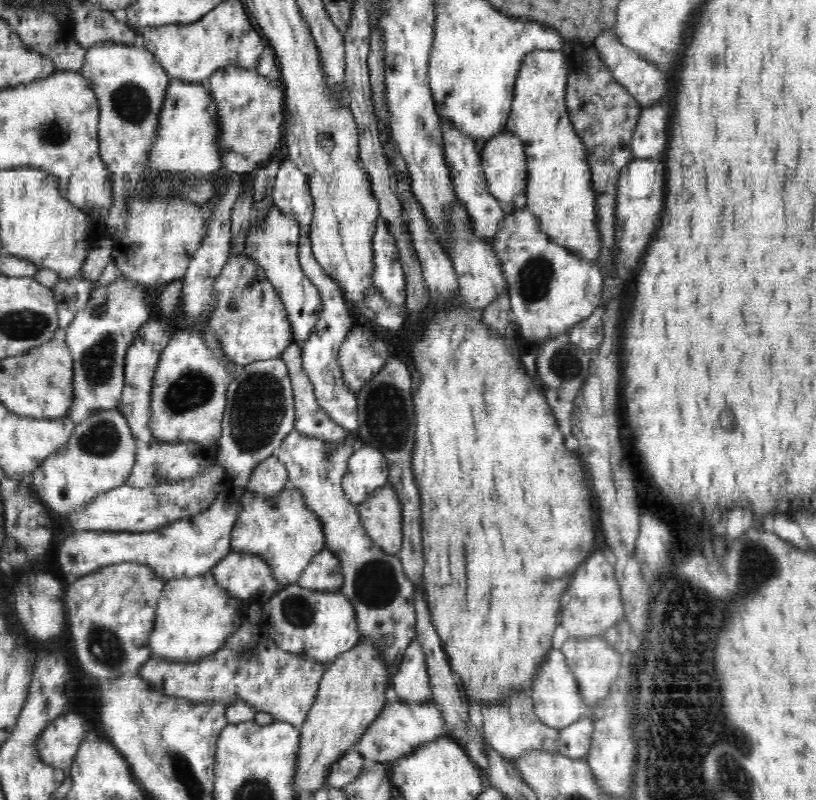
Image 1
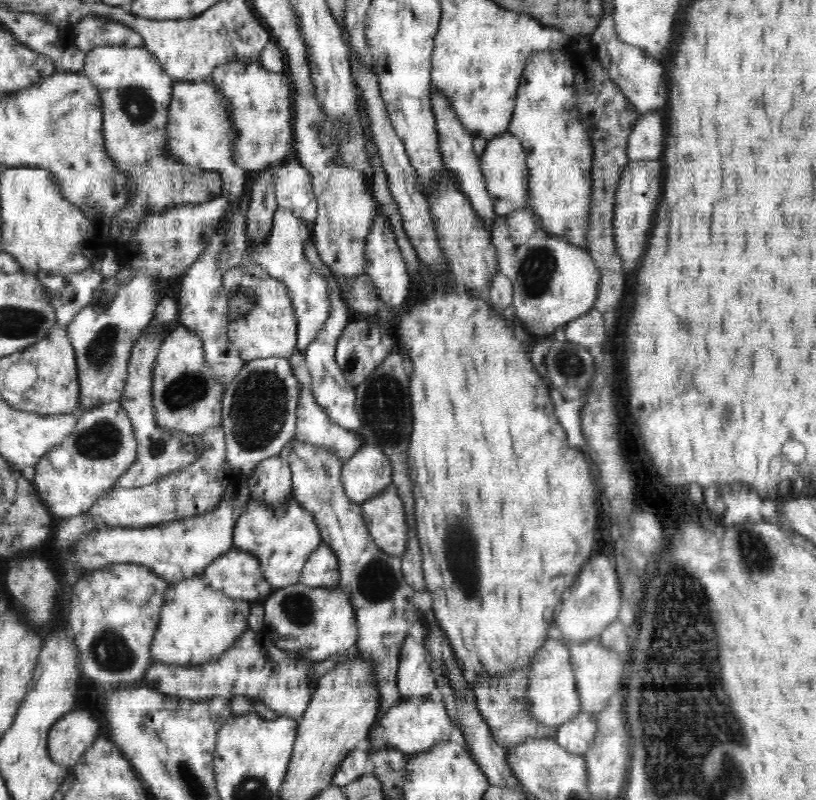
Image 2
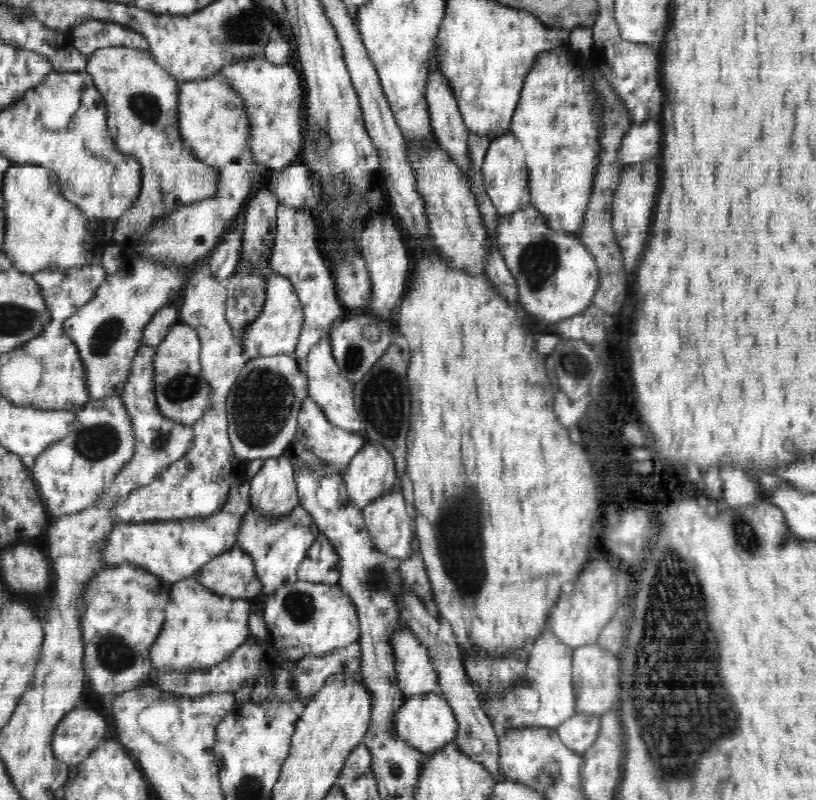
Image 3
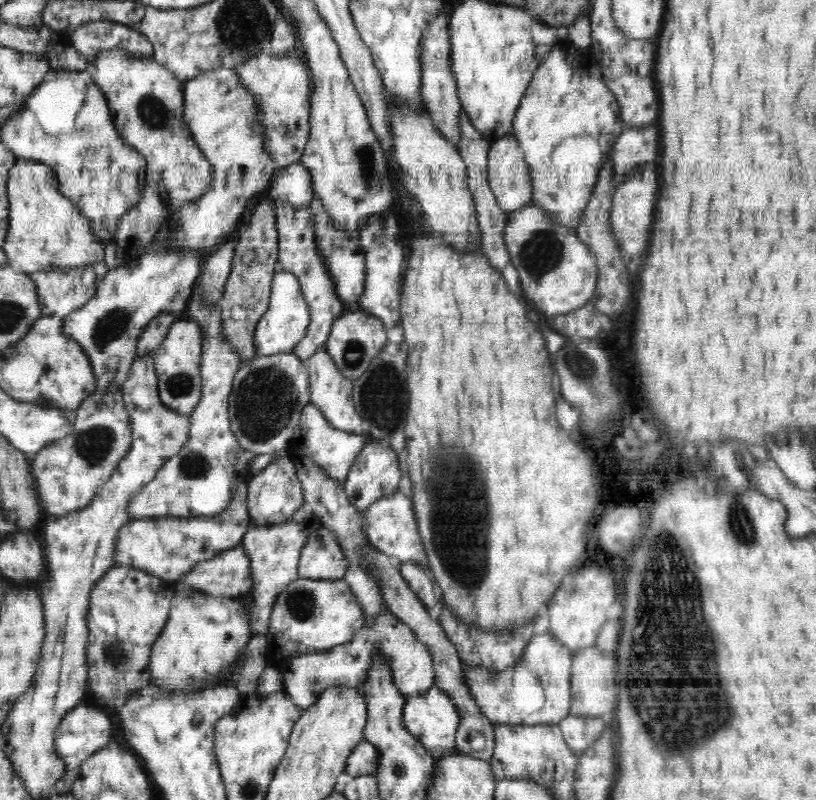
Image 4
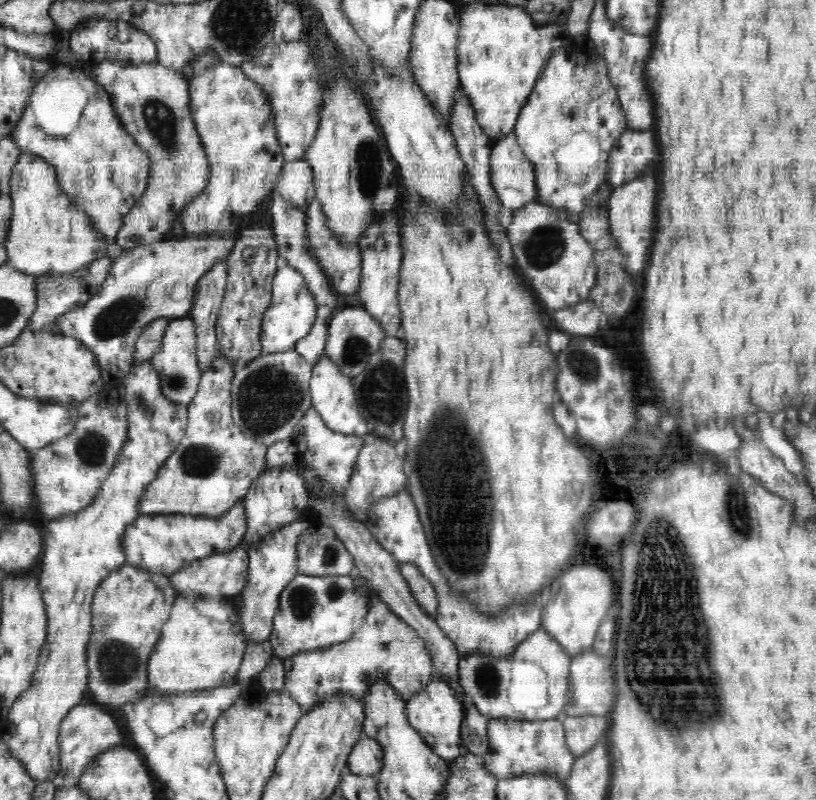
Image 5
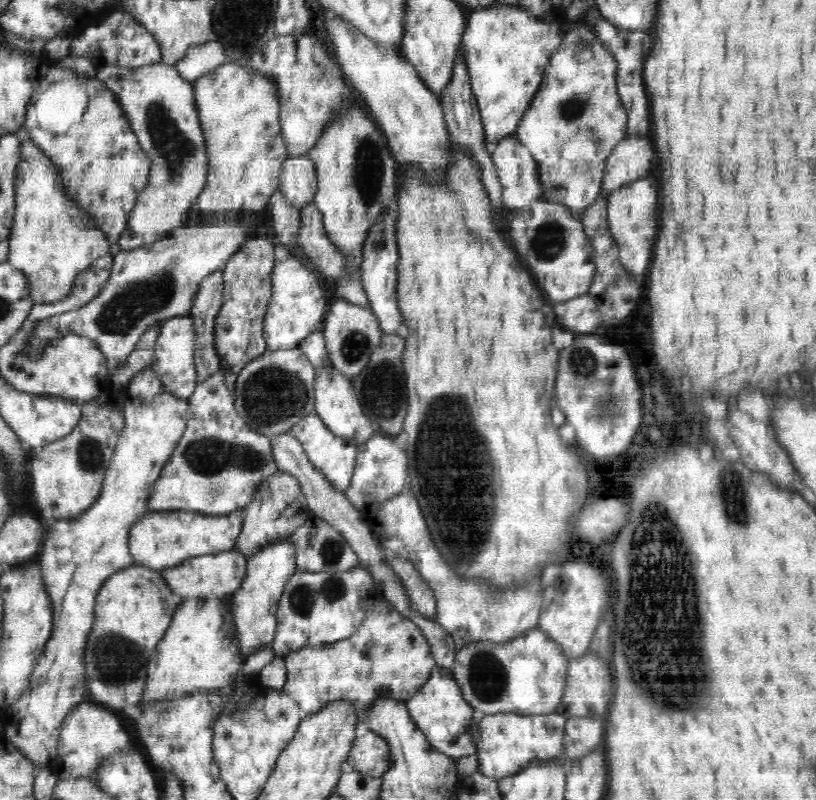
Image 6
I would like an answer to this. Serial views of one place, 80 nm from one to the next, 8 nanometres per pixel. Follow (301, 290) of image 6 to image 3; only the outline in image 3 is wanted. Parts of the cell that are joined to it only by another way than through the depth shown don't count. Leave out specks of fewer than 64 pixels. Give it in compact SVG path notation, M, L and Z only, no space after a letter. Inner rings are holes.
M266 272L266 304L262 312L247 326L243 332L241 340L241 349L244 356L249 359L258 357L274 356L276 354L286 353L296 357L297 342L303 325L304 311L298 295L294 290L294 285L290 279Z

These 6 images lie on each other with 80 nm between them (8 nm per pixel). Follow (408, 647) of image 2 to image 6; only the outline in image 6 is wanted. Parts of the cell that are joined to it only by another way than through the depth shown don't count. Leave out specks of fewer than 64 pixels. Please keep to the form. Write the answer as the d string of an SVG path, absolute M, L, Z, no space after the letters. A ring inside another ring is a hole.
M382 599L368 612L358 630L350 638L328 645L304 647L284 657L287 680L282 690L294 698L304 714L316 714L332 701L348 701L358 711L360 722L364 722L367 710L376 698L382 695L390 695L395 701L403 702L413 697L428 682L435 667L428 641L420 629L411 620L402 616L402 612L398 612L390 602L384 602Z

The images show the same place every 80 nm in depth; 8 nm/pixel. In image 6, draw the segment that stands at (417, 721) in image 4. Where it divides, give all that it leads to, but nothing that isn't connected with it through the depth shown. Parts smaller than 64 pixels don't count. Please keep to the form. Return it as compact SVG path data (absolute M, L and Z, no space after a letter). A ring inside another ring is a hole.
M435 666L428 682L404 703L410 717L414 720L414 725L418 726L418 729L426 736L431 749L456 761L459 758L477 754L477 746L470 737L468 726L472 719L479 716L475 708L466 702L453 676L452 670Z

